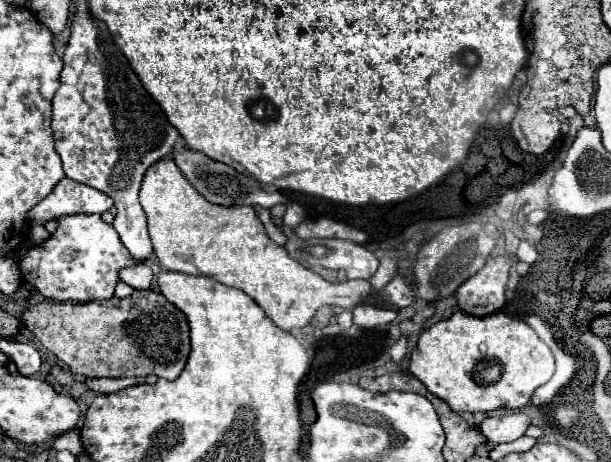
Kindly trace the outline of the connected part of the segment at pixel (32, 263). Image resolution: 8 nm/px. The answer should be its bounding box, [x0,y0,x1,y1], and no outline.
[20,213,136,303]

